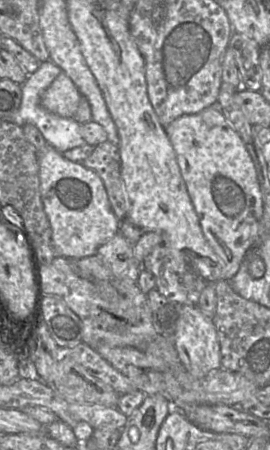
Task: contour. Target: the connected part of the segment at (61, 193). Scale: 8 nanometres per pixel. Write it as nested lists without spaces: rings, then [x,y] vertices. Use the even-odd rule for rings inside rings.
[[[25,125],[23,129],[39,158],[40,193],[52,230],[55,257],[78,260],[96,255],[100,246],[118,234],[121,223],[112,211],[103,181],[83,164],[67,160],[49,146],[34,125]]]

